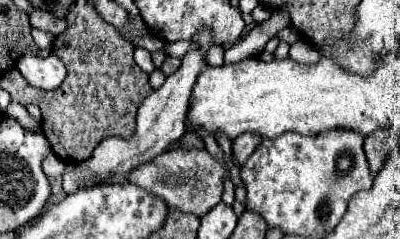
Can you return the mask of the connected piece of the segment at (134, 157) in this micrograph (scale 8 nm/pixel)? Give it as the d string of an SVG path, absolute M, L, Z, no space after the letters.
M201 29L201 33L195 35L191 45L193 45L193 49L183 57L181 67L173 75L169 75L165 79L165 83L141 103L139 113L137 113L137 129L135 129L133 137L115 139L115 141L105 139L105 141L101 141L101 145L97 145L97 149L93 151L93 157L89 157L89 161L81 161L77 165L65 167L65 173L63 173L63 191L65 193L77 191L81 187L81 183L89 183L89 181L105 183L109 179L127 179L127 175L135 167L139 167L141 163L153 161L157 155L167 151L169 145L179 141L179 137L185 133L185 117L187 117L187 109L189 109L189 95L191 95L193 81L207 67L207 63L205 63L207 49L211 45L215 45L211 31Z

